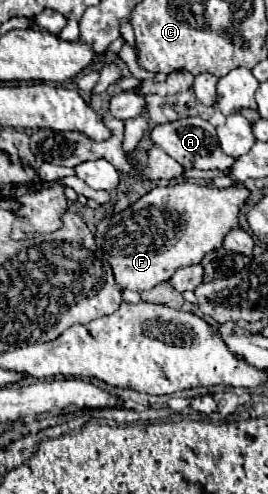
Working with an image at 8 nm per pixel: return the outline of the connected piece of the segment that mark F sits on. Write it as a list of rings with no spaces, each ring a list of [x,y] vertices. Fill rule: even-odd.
[[[194,183],[156,187],[126,211],[102,219],[96,231],[96,245],[106,253],[122,289],[152,289],[168,281],[176,269],[196,265],[206,253],[220,249],[226,233],[238,227],[238,213],[248,199],[250,191],[236,183],[224,189]]]

